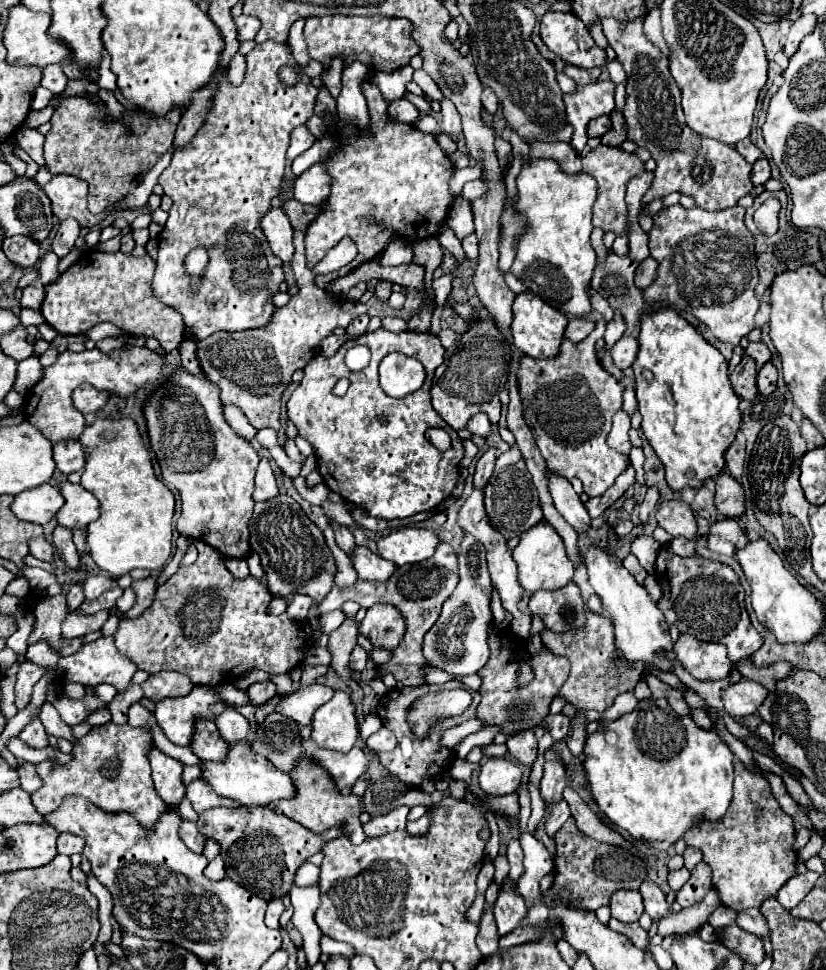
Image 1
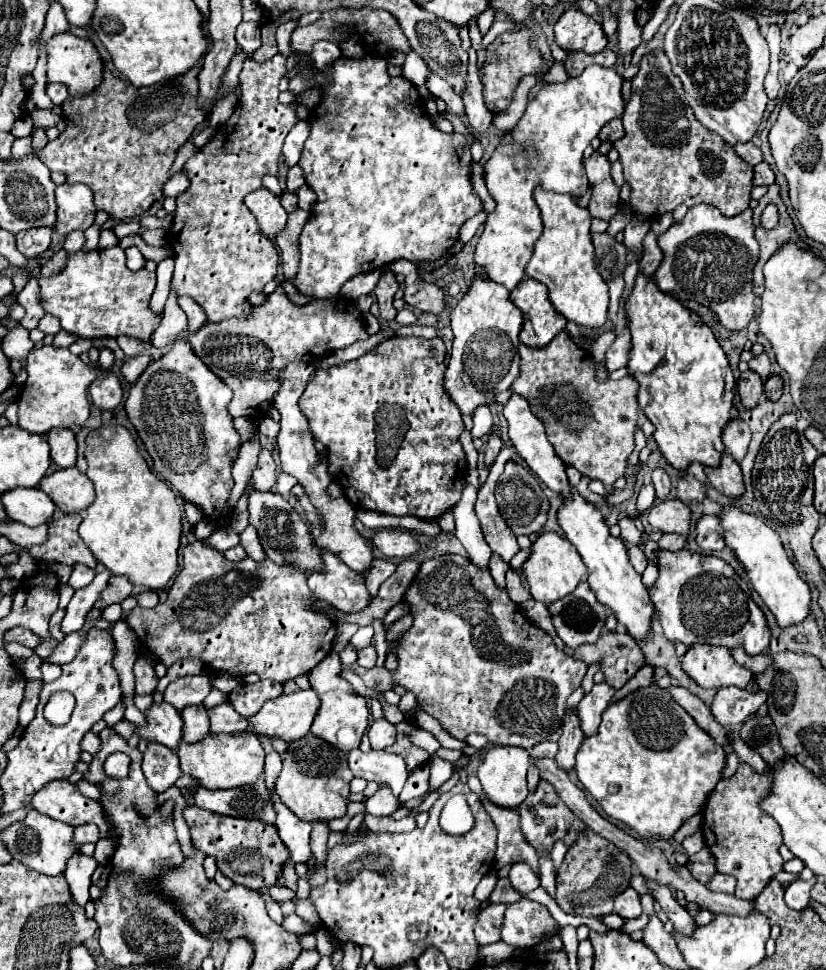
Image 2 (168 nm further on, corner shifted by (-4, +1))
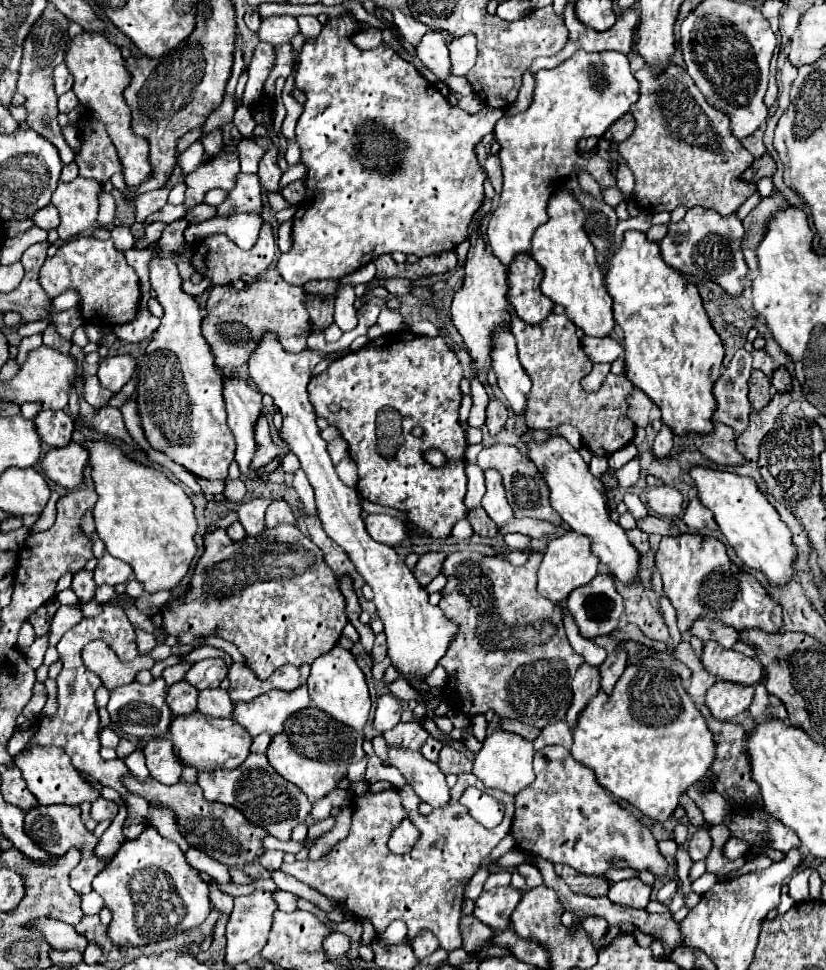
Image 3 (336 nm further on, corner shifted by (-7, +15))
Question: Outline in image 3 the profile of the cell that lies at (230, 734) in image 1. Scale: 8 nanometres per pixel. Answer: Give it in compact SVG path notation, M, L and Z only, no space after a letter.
M205 689L199 691L197 711L209 717L231 717L233 703L225 689Z

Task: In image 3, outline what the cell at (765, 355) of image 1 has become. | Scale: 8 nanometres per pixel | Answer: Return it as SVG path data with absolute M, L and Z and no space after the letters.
M753 349L751 355L753 355L753 369L759 369L759 371L763 371L767 377L771 377L773 371L777 369L775 363L773 363L773 359L771 359L765 351L757 351L757 349Z

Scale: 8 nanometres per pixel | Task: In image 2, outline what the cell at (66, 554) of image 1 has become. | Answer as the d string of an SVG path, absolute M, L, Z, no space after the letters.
M76 563L76 567L72 567L72 575L70 575L70 585L74 587L74 589L80 589L80 587L86 587L92 579L94 579L94 569L90 569L90 567L84 567L82 563Z

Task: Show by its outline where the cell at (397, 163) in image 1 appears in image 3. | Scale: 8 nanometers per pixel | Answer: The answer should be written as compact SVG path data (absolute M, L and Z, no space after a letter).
M349 13L339 15L339 17L329 17L317 37L305 39L303 49L301 49L301 57L299 57L299 67L295 71L295 87L305 91L305 95L307 95L303 115L299 117L297 129L295 129L297 145L301 149L301 161L307 165L307 179L305 179L307 193L305 193L305 199L297 207L297 213L293 217L293 245L277 261L279 273L291 285L305 285L307 281L315 281L315 279L341 279L341 277L357 271L365 263L375 261L383 253L401 251L405 255L413 253L417 257L427 257L427 255L437 255L443 251L453 251L459 243L467 241L467 237L469 237L467 227L471 223L471 217L485 197L485 193L483 193L485 177L477 165L477 157L475 157L473 147L487 133L493 131L495 123L503 117L503 111L483 107L479 113L471 115L471 113L465 113L463 109L459 109L457 105L455 107L449 105L447 99L435 89L435 85L431 85L423 75L419 75L419 71L411 63L403 61L389 45L381 43L377 49L365 51L359 49L357 45L353 45L351 37L359 29L361 29L359 21L355 17L351 17Z

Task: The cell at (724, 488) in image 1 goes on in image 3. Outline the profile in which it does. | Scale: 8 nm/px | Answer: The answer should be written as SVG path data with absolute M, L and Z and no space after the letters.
M713 423L711 435L693 435L695 447L719 465L743 465L745 459L735 449L733 429L723 423Z

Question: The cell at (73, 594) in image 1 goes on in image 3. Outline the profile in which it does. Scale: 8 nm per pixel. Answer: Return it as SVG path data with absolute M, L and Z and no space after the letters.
M43 635L41 639L35 639L35 643L29 647L27 651L27 665L31 665L35 671L43 665L43 657L45 657L45 651L47 651L47 637L49 635Z

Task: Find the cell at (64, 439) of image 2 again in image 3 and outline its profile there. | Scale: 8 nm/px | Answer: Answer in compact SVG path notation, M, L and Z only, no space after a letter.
M39 411L33 419L39 439L49 447L63 447L71 441L73 417L65 411Z

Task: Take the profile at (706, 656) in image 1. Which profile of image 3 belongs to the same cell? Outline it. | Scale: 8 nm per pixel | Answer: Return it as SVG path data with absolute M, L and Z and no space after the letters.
M715 641L705 643L701 661L711 675L731 683L755 685L765 677L763 665L757 659L745 657L733 649L723 649Z

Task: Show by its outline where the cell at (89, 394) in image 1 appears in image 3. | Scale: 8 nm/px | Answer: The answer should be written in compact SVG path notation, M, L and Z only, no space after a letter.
M117 355L117 357L105 357L99 365L99 381L105 389L111 389L113 393L119 393L123 385L133 377L137 369L137 361L133 355Z

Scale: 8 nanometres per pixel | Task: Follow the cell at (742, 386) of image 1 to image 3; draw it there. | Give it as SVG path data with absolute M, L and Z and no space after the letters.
M753 371L751 373L751 381L749 381L749 401L755 409L763 409L765 405L769 405L771 401L771 393L769 393L771 381L763 371Z

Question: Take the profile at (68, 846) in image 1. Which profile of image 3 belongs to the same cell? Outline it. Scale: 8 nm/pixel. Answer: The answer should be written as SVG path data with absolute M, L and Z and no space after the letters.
M99 799L93 803L91 807L91 817L95 821L105 821L105 819L115 819L115 815L119 813L119 805L115 801L107 801L107 799Z

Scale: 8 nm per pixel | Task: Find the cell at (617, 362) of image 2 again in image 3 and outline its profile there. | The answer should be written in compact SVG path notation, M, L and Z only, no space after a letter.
M581 337L581 345L593 363L613 363L623 351L613 337Z

